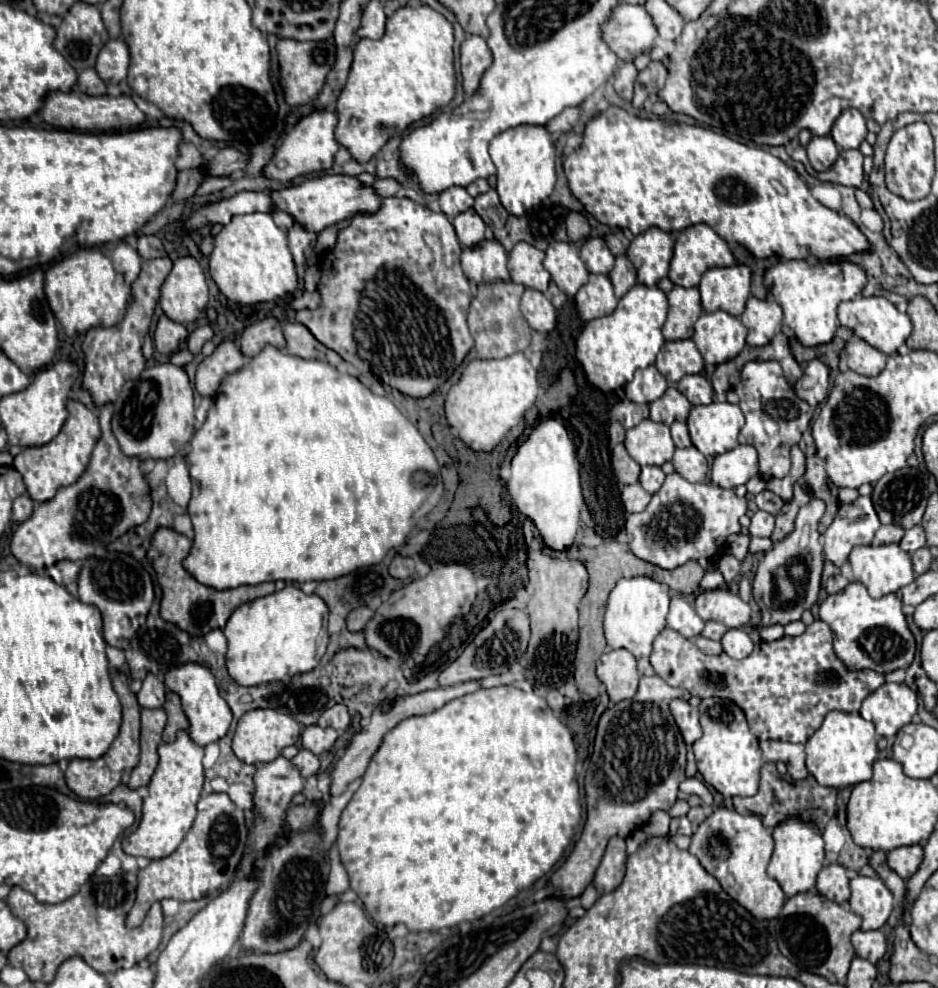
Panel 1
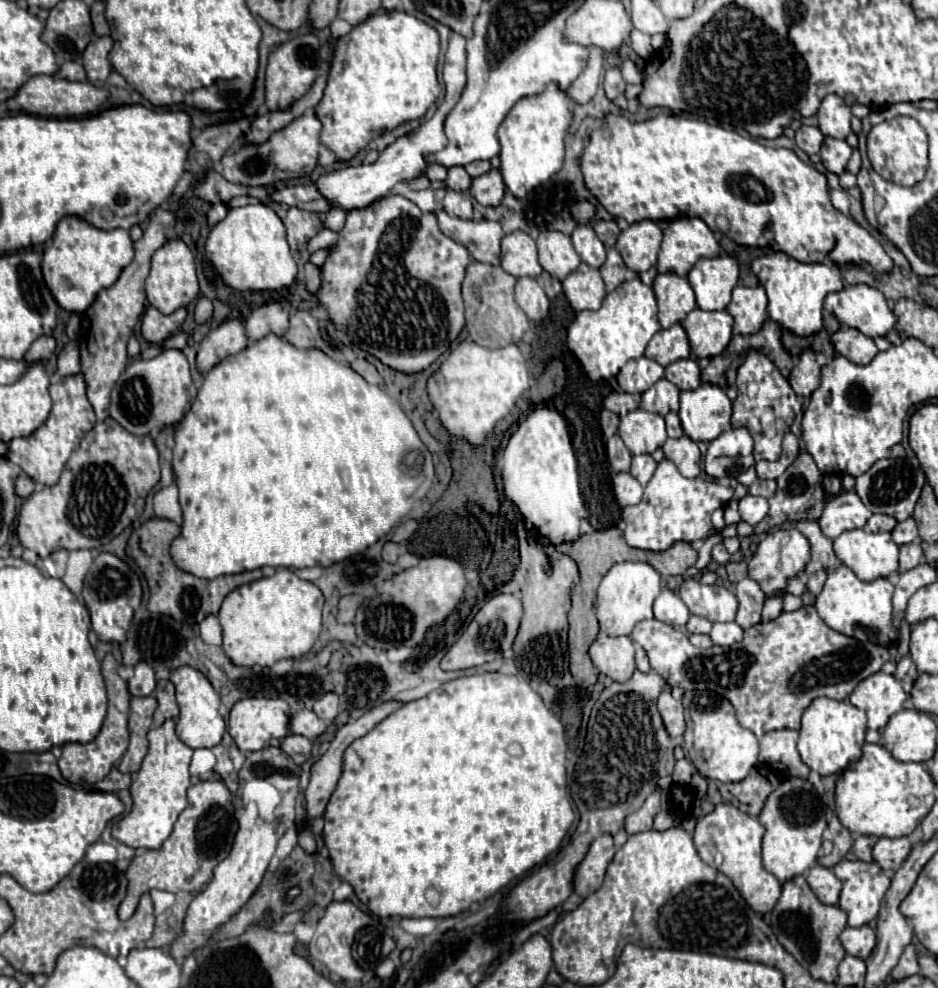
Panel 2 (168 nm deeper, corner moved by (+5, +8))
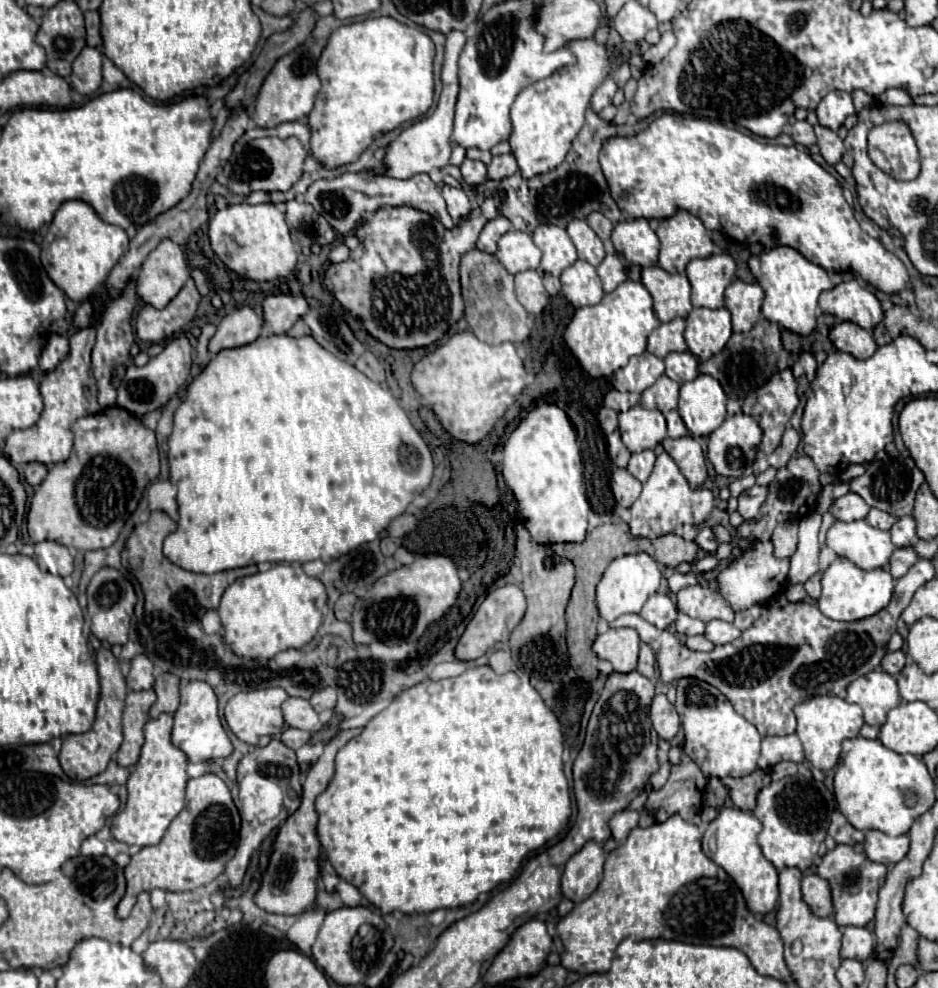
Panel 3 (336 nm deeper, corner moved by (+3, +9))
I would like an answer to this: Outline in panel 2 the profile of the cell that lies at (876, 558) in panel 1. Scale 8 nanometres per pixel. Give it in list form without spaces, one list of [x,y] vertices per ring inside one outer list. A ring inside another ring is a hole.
[[[851,529],[833,539],[833,551],[861,581],[887,577],[899,567],[899,547],[893,543],[891,533],[865,533],[863,529]]]

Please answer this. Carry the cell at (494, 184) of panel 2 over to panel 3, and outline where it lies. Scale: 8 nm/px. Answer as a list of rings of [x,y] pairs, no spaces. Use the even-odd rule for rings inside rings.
[[[511,154],[495,156],[493,162],[487,166],[487,180],[503,180],[513,176],[515,172],[517,172],[517,164]]]

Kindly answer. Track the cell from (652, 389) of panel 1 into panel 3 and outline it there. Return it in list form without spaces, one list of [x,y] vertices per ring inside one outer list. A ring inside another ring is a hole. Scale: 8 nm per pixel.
[[[643,352],[639,356],[639,370],[637,370],[637,386],[635,386],[635,392],[643,392],[647,390],[649,386],[655,384],[655,380],[665,372],[665,364],[661,358],[649,354],[649,352]]]

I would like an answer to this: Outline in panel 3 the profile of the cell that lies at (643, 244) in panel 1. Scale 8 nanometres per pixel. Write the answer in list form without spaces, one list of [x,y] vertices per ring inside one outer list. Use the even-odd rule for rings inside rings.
[[[645,218],[619,222],[611,234],[611,242],[615,250],[631,264],[641,268],[657,264],[661,242]]]

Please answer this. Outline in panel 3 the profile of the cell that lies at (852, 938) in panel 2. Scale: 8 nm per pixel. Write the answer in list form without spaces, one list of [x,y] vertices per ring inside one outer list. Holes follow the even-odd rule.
[[[847,926],[843,932],[843,944],[841,944],[841,958],[855,958],[855,960],[867,960],[875,952],[875,934],[869,928],[857,928]]]

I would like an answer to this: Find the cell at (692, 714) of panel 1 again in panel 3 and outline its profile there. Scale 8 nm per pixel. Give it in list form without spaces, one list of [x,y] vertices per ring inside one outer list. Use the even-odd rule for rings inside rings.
[[[657,694],[655,700],[651,702],[651,720],[655,732],[663,740],[673,740],[681,728],[681,718],[665,694]]]

